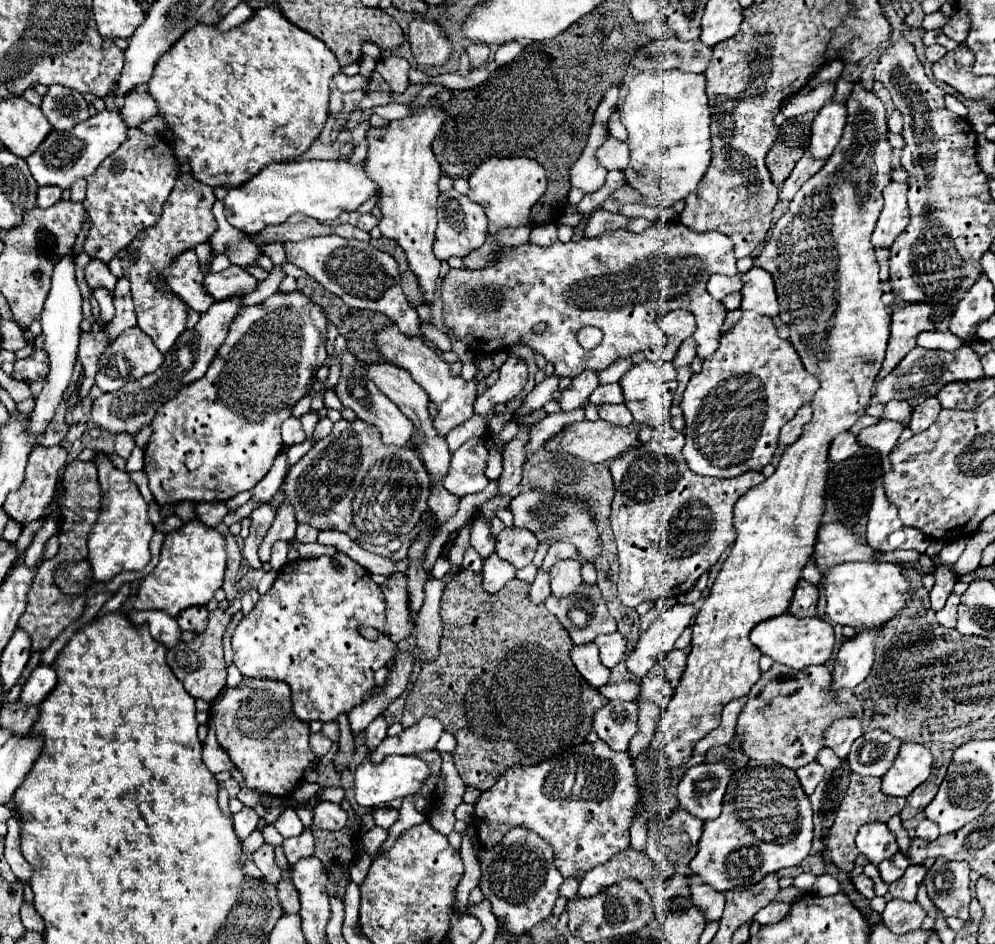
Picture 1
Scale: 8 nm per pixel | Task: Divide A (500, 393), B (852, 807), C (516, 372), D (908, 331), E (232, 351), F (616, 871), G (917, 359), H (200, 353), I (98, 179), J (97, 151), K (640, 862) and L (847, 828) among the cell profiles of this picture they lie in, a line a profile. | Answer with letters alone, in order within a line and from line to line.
A C
B L
D
E
F K
G
H
I
J

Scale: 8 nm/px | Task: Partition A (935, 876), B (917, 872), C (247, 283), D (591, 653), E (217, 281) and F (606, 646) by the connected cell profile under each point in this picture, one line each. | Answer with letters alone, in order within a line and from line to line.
A
B
C E
D
F

